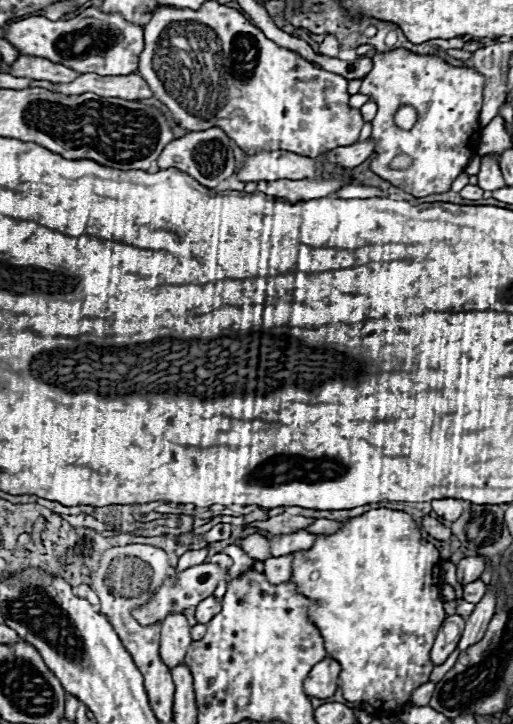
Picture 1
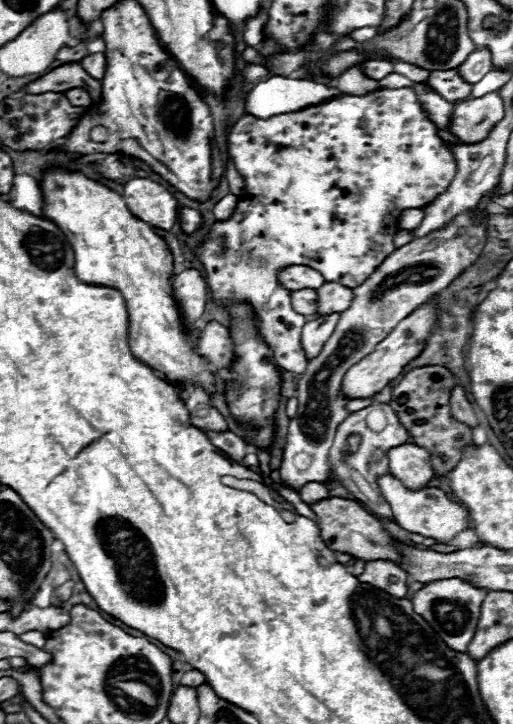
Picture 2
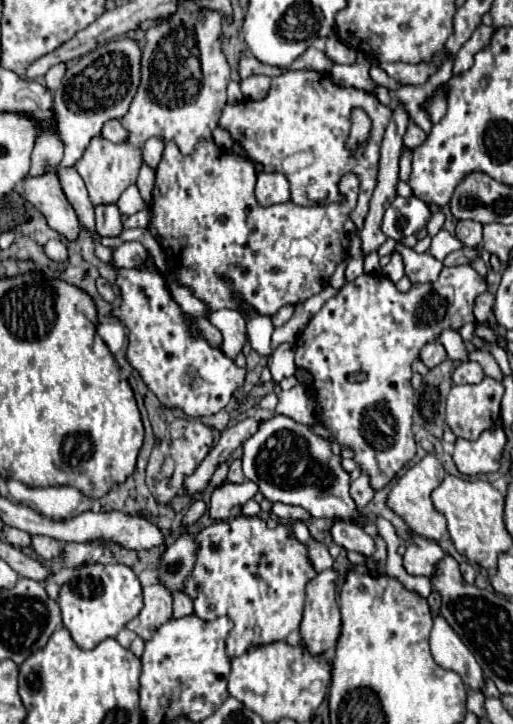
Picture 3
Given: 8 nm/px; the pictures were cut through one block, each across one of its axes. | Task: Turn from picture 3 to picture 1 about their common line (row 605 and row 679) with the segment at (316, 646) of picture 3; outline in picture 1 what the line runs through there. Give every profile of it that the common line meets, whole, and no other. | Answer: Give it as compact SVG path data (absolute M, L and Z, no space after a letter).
M324 658L322 662L318 662L308 678L304 680L304 690L308 696L312 698L328 698L336 692L338 688L338 674L340 674L340 664L332 658Z

